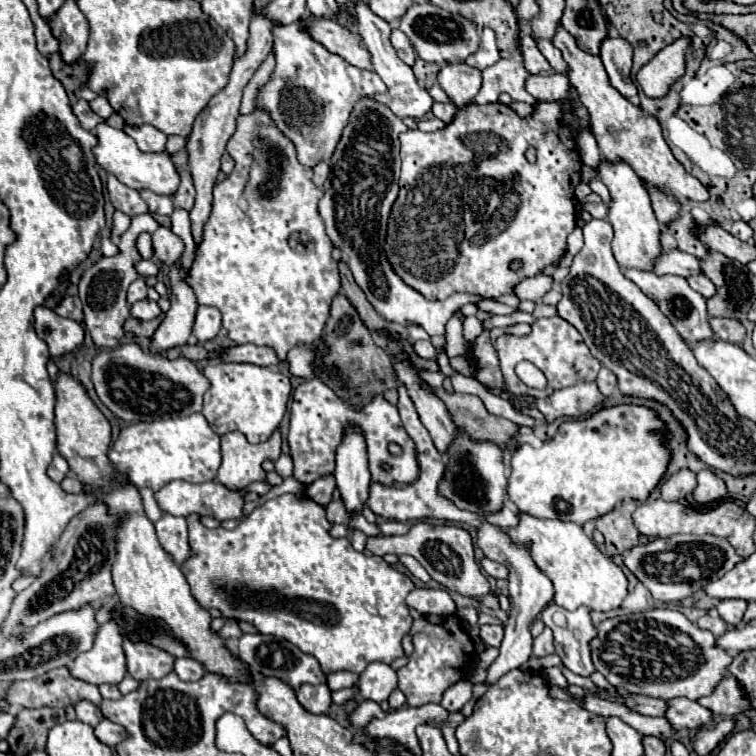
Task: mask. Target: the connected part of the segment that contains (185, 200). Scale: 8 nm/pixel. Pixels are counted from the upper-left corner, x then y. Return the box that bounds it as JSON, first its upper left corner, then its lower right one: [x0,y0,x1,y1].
[173,168,195,210]

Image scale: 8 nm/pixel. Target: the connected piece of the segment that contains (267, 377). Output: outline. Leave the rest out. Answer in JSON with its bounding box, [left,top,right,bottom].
[203,362,291,444]

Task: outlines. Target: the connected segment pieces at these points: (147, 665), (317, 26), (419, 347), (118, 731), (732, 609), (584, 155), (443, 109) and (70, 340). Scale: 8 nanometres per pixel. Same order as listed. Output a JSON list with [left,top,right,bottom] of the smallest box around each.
[[123,638,175,680],[303,16,373,70],[413,340,435,358],[95,718,127,748],[717,598,747,624],[577,130,601,174],[433,102,457,122],[35,306,85,360]]

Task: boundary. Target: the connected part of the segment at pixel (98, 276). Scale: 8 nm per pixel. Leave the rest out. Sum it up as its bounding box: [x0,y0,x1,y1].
[79,214,159,348]

